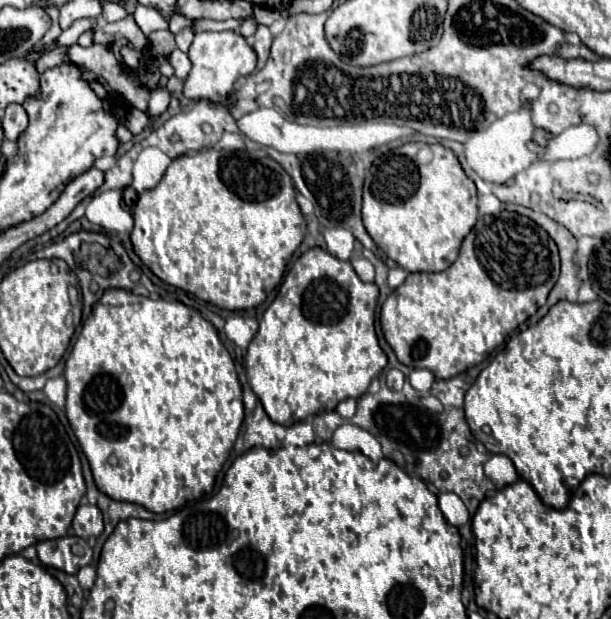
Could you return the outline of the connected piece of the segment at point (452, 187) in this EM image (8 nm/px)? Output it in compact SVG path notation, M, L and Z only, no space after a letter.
M405 143L381 155L365 175L363 187L363 223L369 237L399 267L415 271L445 271L459 255L461 241L477 221L477 189L465 175L457 155L441 145Z

